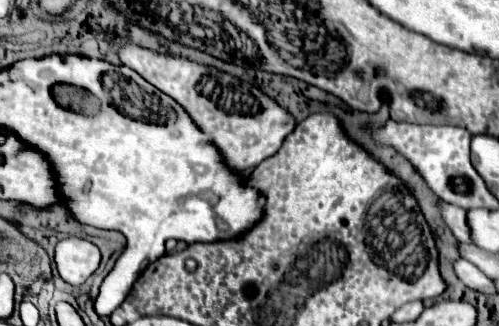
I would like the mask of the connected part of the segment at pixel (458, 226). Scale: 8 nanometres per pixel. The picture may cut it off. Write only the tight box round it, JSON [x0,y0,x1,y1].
[440,201,470,243]

